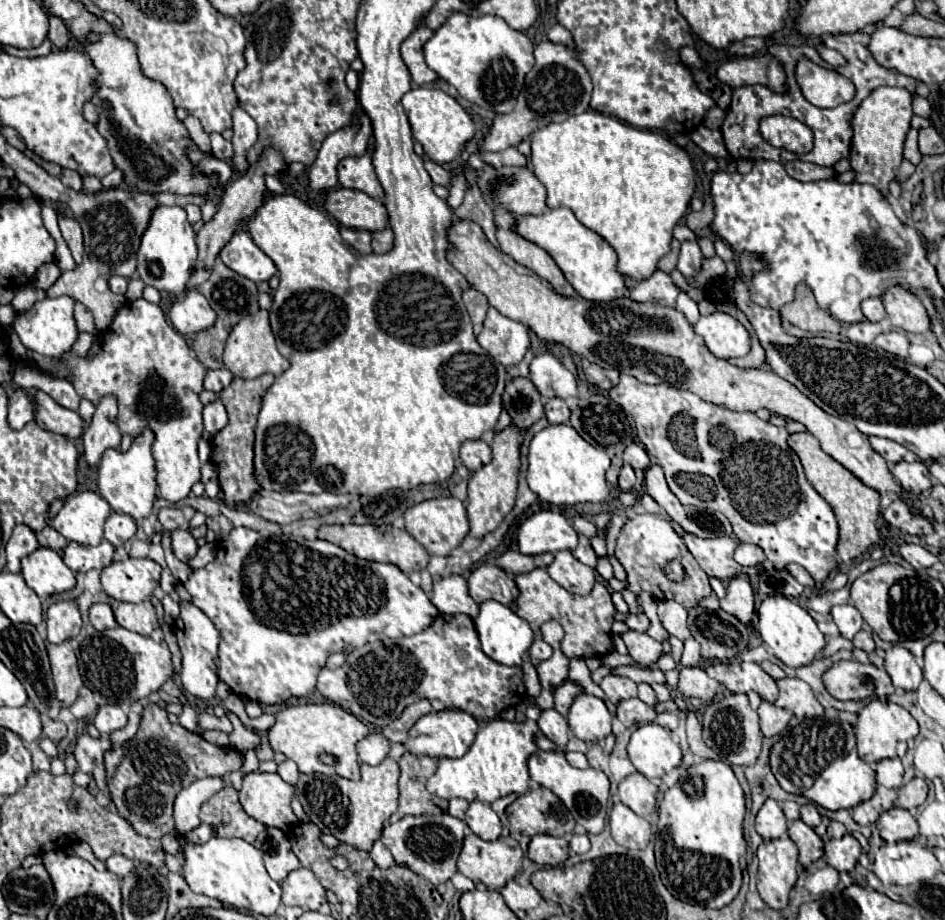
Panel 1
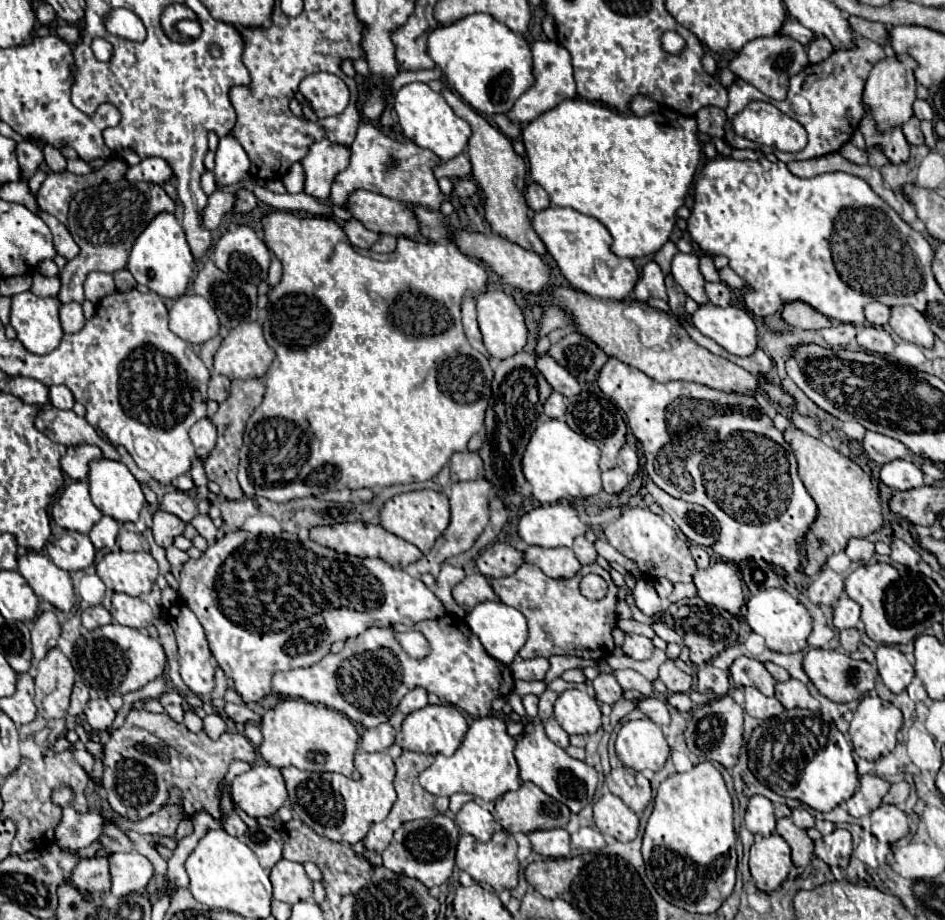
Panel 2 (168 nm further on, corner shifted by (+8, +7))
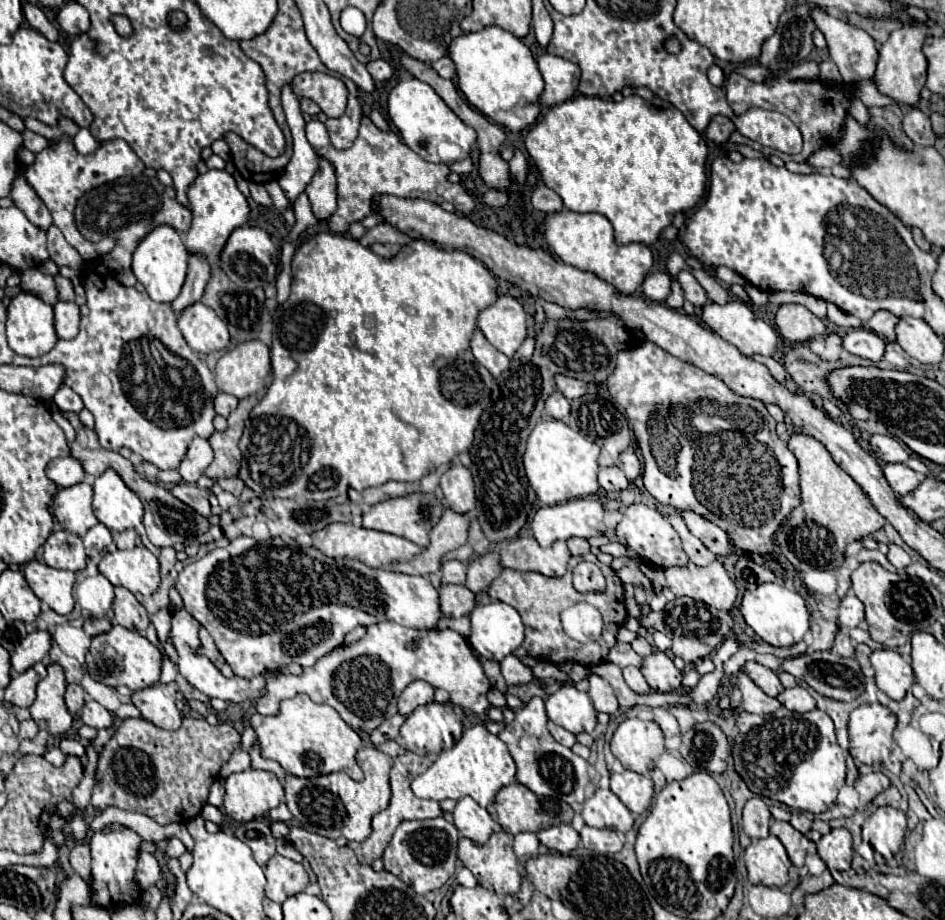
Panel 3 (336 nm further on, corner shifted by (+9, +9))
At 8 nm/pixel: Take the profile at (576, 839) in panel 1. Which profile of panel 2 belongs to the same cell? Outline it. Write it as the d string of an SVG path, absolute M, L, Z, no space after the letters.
M581 827L579 831L571 833L571 843L577 847L585 847L585 849L601 849L605 845L605 839L597 829Z

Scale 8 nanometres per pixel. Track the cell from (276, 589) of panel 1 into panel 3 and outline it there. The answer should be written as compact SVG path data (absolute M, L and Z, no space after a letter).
M238 537L226 549L214 549L202 559L188 563L178 575L176 589L184 599L184 609L208 629L234 675L244 679L286 663L310 667L334 647L342 645L344 637L358 625L392 621L412 629L434 629L440 619L438 591L428 577L372 569L352 559L332 559L314 547L300 547L294 539L274 545L272 541Z

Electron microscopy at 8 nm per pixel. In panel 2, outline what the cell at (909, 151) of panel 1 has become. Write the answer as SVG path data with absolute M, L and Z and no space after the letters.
M869 113L861 119L859 129L861 129L867 145L881 145L883 153L893 163L899 165L899 163L905 163L909 159L909 143L907 143L901 129L891 129L889 133L877 133L871 119L869 119Z

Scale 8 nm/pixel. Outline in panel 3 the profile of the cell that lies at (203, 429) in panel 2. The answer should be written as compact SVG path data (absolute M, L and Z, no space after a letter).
M196 437L192 441L192 445L188 447L186 457L182 459L182 463L178 467L178 473L182 475L182 479L186 483L196 483L204 475L204 471L206 471L206 467L210 463L212 463L212 447L210 447L210 443L206 439Z

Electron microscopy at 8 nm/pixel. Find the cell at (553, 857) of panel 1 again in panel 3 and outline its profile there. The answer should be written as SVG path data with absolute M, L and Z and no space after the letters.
M562 823L562 825L540 831L538 839L542 845L546 845L548 849L554 849L562 855L568 855L570 851L574 851L580 843L580 835L570 823Z

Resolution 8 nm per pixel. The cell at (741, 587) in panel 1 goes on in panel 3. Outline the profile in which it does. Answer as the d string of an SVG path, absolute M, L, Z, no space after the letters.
M712 561L704 567L688 563L684 567L666 569L668 589L676 597L690 597L710 607L730 611L736 601L736 585L728 577L720 561Z

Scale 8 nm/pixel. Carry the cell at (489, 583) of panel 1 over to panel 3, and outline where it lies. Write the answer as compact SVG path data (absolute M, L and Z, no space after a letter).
M442 585L438 589L438 595L442 617L458 619L474 609L474 593L464 585Z

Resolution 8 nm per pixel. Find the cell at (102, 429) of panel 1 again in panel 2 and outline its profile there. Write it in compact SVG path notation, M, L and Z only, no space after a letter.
M75 445L67 449L67 455L61 459L61 469L75 481L81 481L89 473L89 461L101 457L103 451L97 445Z

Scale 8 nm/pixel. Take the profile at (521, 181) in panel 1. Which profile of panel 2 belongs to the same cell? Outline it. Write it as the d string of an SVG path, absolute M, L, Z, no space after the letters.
M529 183L529 185L523 189L523 195L525 195L527 207L533 209L533 211L541 211L541 209L547 209L547 207L551 205L547 191L545 191L541 185L537 185L537 183Z

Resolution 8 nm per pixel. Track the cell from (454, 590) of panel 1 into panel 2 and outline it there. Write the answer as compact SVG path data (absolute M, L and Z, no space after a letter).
M443 565L443 567L441 567L441 573L439 573L439 577L437 577L437 589L435 589L435 595L437 595L439 601L445 605L445 609L447 609L449 613L455 613L455 615L461 617L461 619L467 615L467 611L465 611L461 605L455 603L451 591L453 591L453 587L455 587L459 581L463 581L463 577L465 577L463 569L453 567L453 565Z

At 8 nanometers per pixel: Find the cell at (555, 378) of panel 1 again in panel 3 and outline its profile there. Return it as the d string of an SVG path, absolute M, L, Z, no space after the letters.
M556 375L556 385L558 385L558 391L562 395L566 395L566 399L578 399L586 393L588 385L584 381L578 381L578 379L572 379L572 377L564 377L564 375Z

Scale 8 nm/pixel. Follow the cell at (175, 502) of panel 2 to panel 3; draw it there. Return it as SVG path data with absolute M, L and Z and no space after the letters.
M178 483L174 485L172 489L172 495L178 497L182 503L190 505L194 511L198 511L200 515L204 517L210 517L212 511L210 511L210 503L208 503L208 497L210 493L206 489L200 489L196 485L190 485L190 483Z

